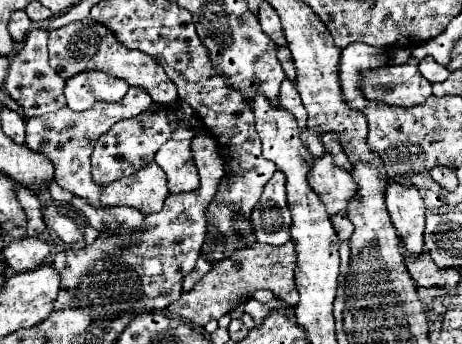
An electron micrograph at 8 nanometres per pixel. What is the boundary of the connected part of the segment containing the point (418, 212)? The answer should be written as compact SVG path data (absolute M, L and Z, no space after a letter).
M388 184L386 206L406 252L420 256L424 252L424 200L420 192L402 184Z

